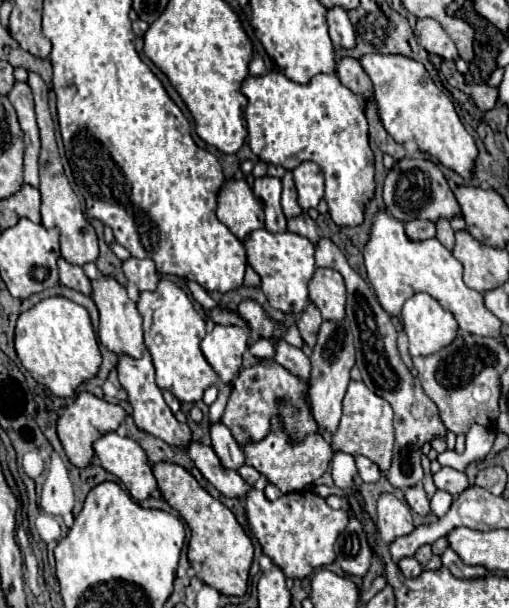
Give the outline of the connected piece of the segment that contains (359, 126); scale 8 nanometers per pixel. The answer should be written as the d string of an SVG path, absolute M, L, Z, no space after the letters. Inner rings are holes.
M270 69L260 77L246 77L242 93L248 97L246 127L248 145L254 155L264 163L282 165L284 169L296 169L302 161L314 161L322 167L326 179L324 199L330 207L330 217L336 225L358 225L364 219L364 203L374 195L374 155L368 147L368 123L362 109L362 99L340 83L334 73L318 73L310 83L300 85L288 79L278 69Z

